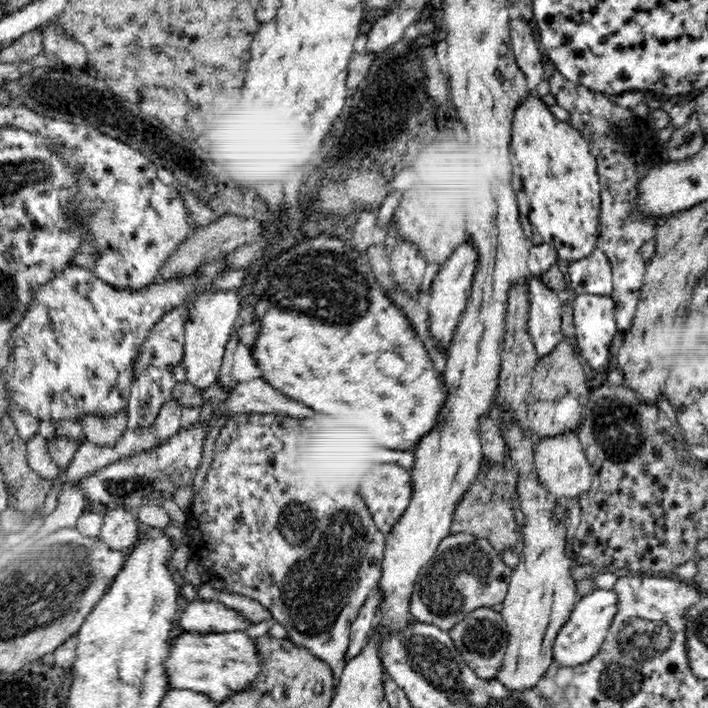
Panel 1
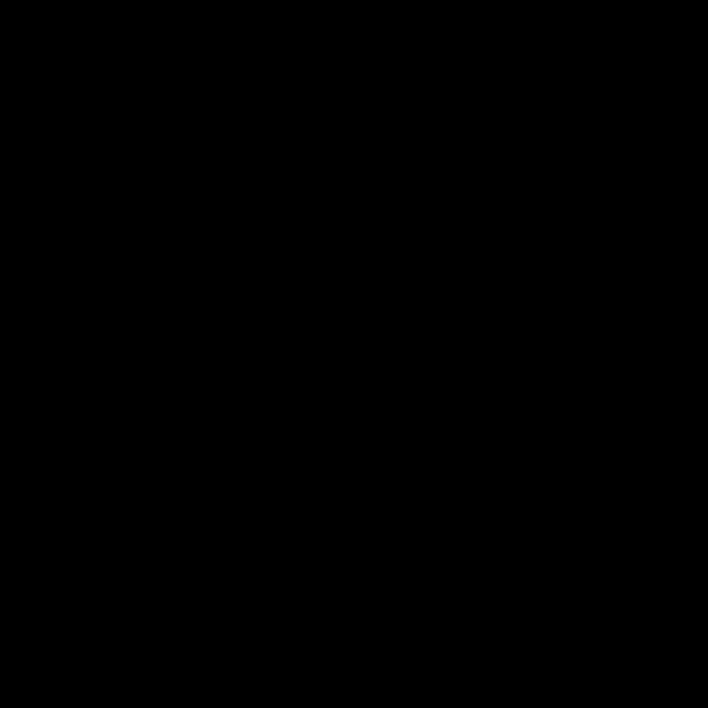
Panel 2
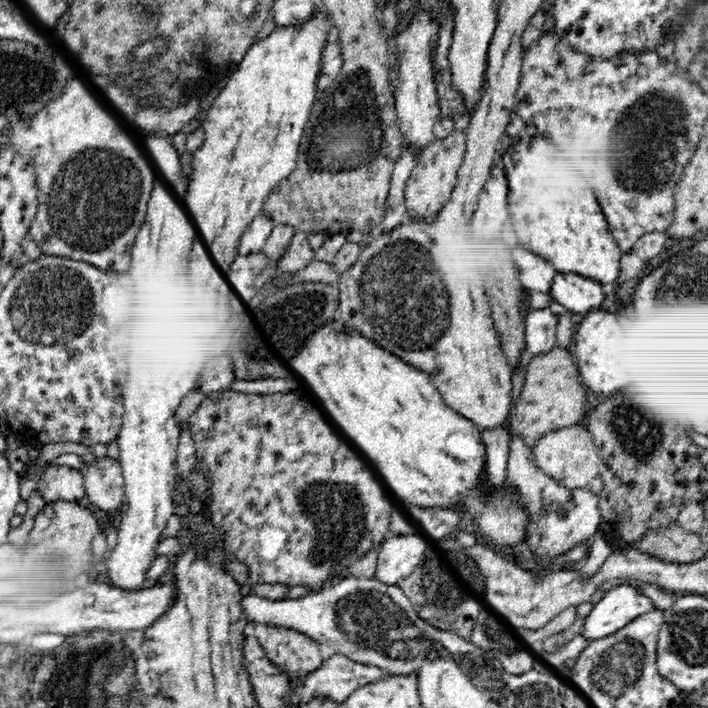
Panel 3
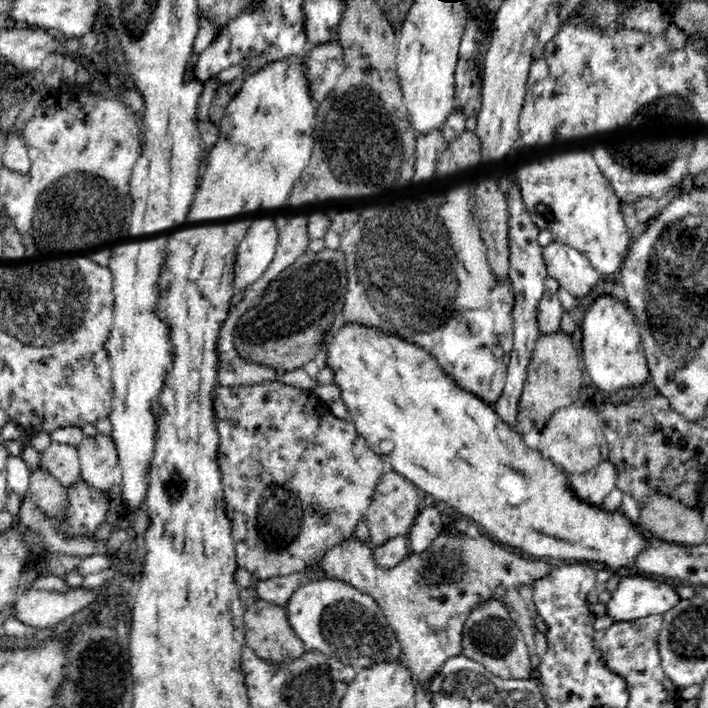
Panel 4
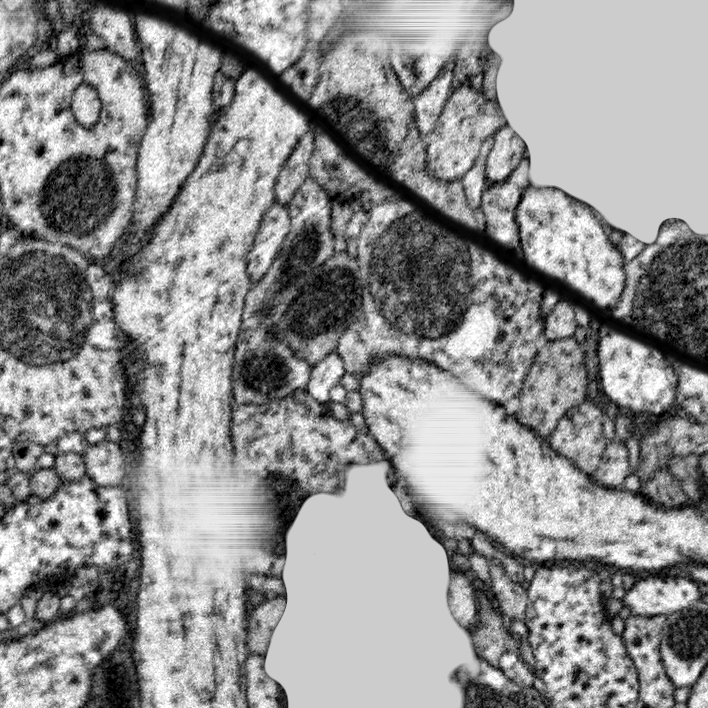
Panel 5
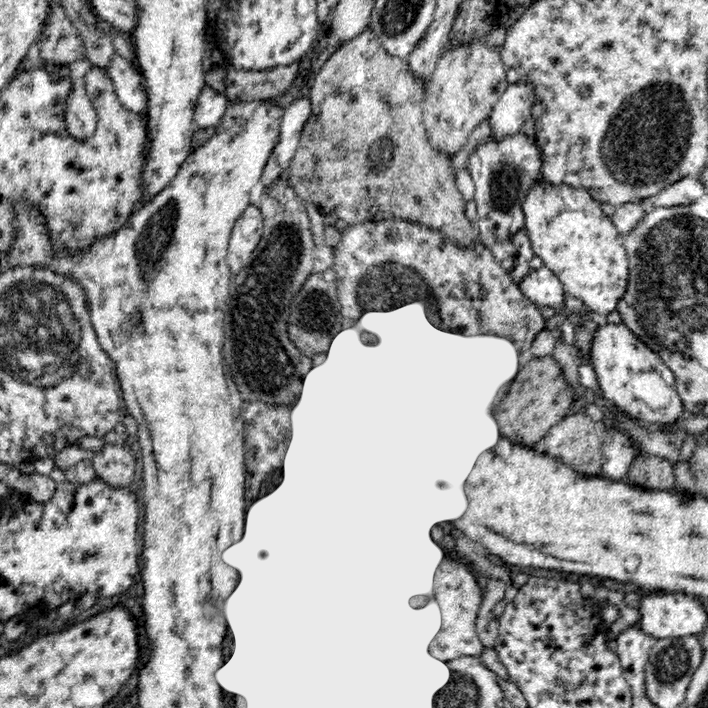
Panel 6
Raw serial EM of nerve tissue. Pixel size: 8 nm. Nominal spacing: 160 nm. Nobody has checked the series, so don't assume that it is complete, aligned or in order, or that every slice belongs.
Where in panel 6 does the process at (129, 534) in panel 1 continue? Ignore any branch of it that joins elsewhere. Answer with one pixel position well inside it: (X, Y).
(115, 464)

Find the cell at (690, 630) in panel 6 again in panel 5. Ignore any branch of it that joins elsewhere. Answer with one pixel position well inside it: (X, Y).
(650, 597)

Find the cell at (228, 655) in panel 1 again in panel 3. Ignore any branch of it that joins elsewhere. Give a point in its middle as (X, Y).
(337, 678)

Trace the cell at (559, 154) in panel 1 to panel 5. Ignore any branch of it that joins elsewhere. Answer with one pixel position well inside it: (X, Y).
(560, 238)

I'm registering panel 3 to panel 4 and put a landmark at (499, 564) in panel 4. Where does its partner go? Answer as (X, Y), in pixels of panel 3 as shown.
(488, 581)

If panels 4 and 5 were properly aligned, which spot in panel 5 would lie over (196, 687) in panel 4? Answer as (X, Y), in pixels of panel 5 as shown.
(199, 690)

